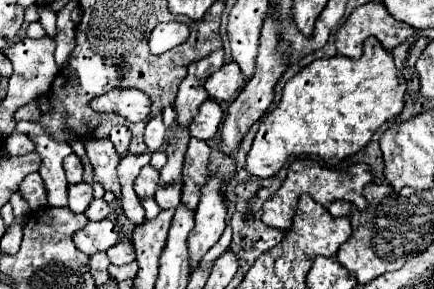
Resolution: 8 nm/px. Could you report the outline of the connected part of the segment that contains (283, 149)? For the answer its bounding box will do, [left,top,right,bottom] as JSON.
[246,37,406,177]

